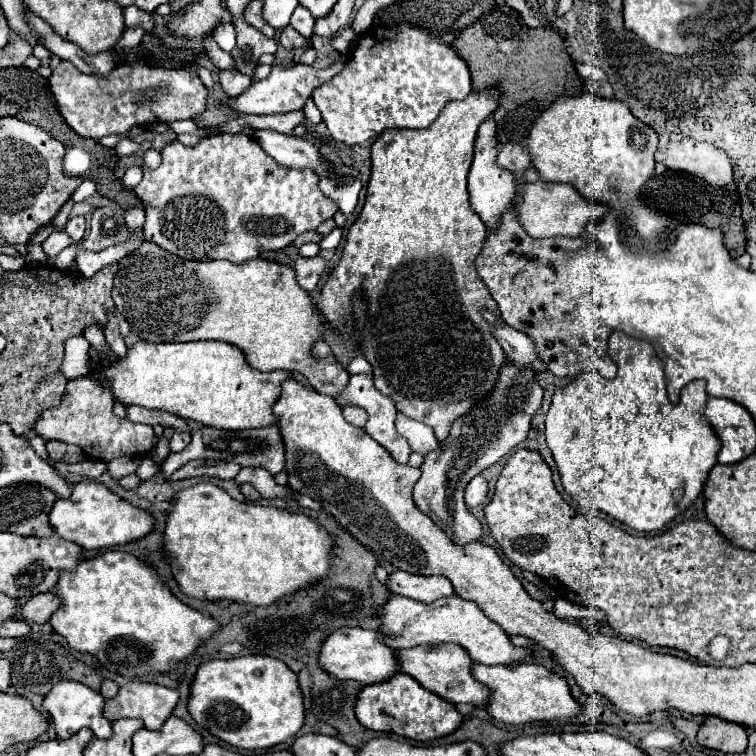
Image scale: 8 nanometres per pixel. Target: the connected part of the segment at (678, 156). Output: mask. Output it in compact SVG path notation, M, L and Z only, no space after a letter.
M678 133L660 135L656 161L668 169L702 177L710 185L728 185L732 181L730 157L722 149Z

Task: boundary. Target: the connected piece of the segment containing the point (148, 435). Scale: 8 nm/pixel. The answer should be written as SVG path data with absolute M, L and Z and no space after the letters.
M90 377L68 381L66 395L56 409L44 411L34 425L34 431L42 439L56 439L64 443L78 445L88 457L108 463L116 457L146 457L154 445L156 435L152 427L128 427L128 419L116 417L112 407L108 407L108 389L92 383Z

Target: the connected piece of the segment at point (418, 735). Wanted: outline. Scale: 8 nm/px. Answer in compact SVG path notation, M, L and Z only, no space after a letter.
M400 673L392 677L386 683L376 683L370 687L364 687L362 693L358 693L358 703L356 703L356 717L358 721L372 729L372 731L384 731L384 733L394 733L402 735L408 739L416 739L422 743L440 739L444 735L454 733L464 717L456 711L456 707L436 693L424 689L414 677Z

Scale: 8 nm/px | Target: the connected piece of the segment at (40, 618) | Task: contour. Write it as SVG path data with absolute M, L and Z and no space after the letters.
M38 593L34 597L30 597L24 607L22 607L22 615L28 623L46 623L50 621L52 613L56 613L56 609L62 605L60 597L54 593Z

